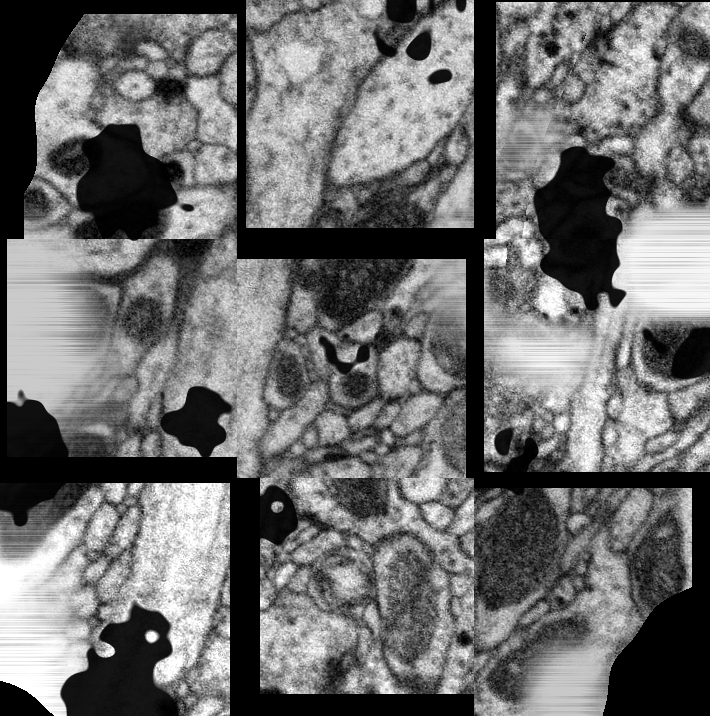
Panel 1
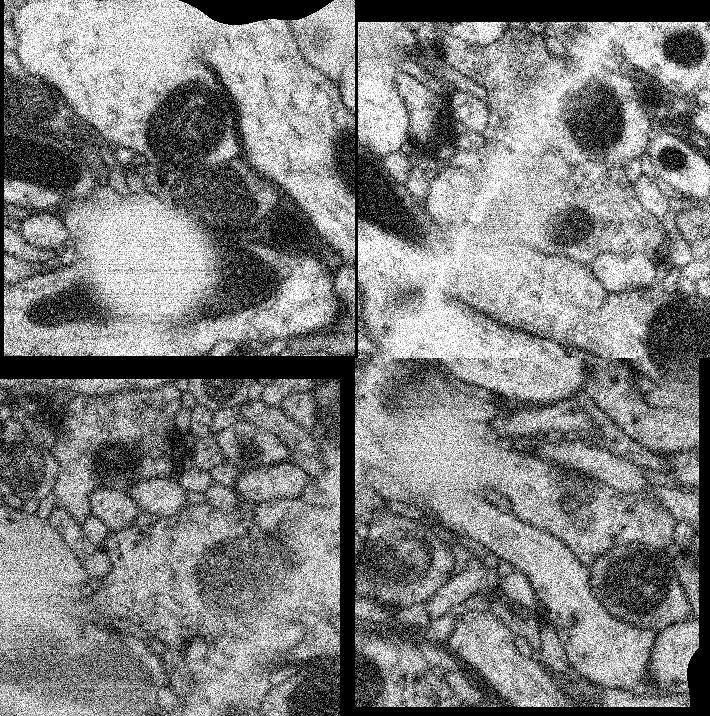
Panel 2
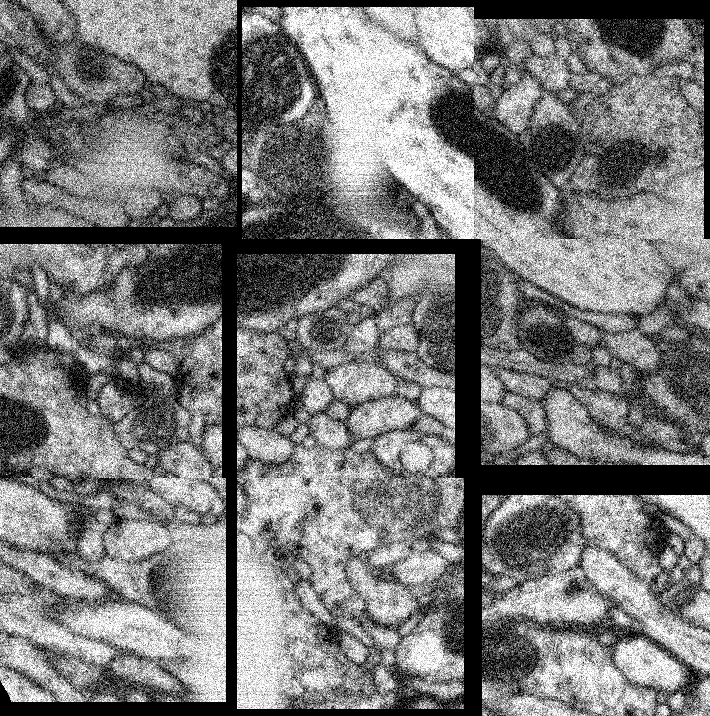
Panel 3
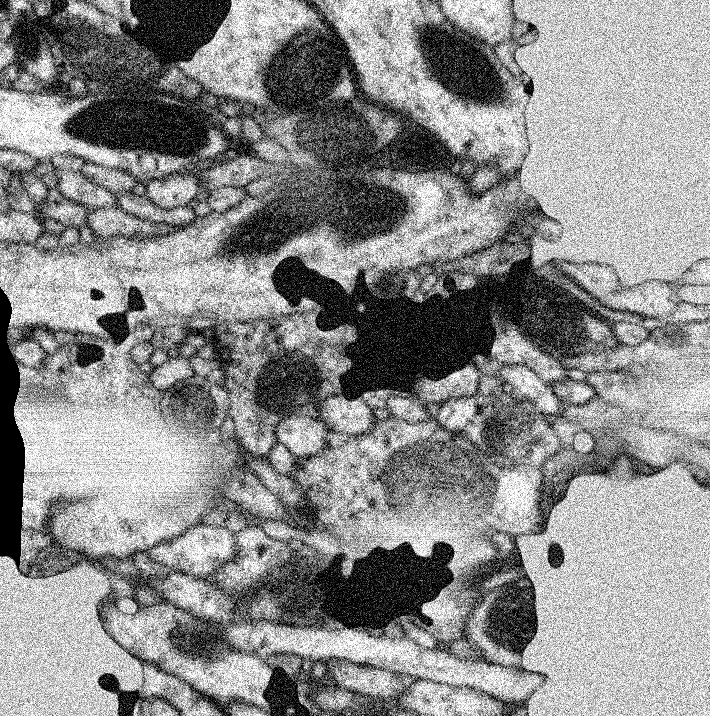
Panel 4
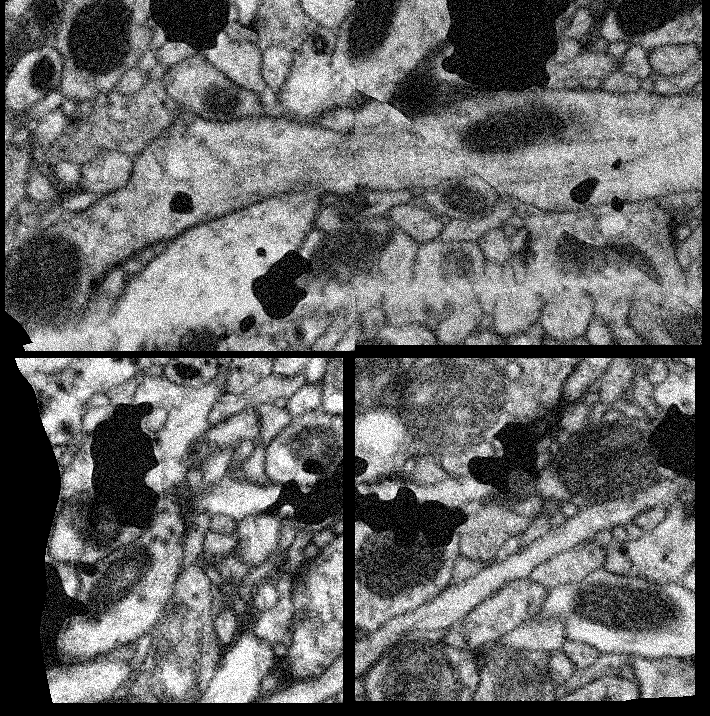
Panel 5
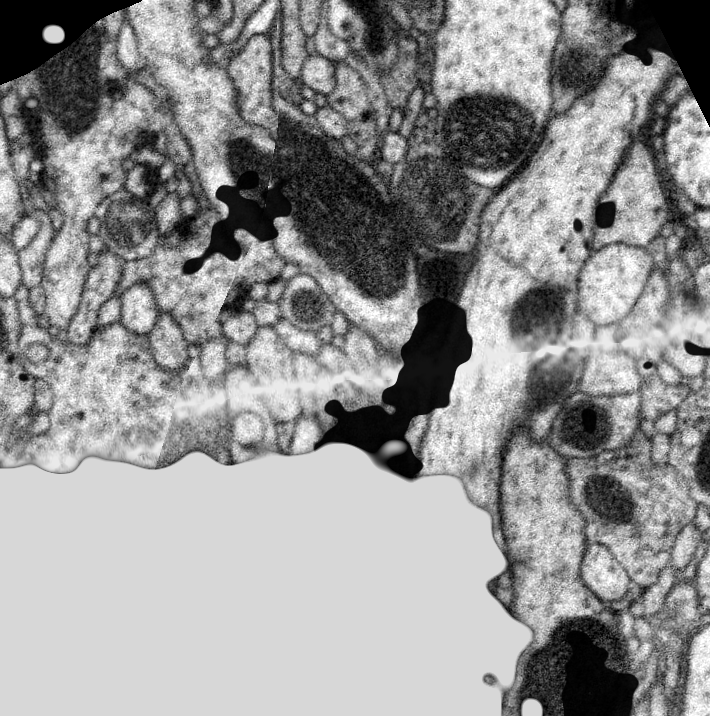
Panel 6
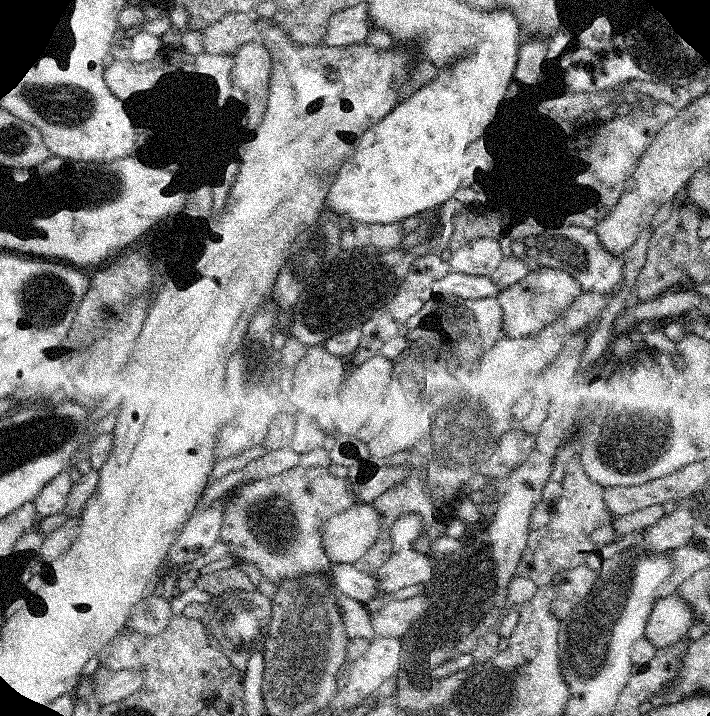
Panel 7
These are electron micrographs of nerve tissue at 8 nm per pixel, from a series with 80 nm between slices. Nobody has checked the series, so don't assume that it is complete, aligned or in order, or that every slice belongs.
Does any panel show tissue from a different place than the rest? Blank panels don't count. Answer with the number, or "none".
none

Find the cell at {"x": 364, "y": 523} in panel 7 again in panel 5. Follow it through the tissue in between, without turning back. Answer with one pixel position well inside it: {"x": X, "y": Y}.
{"x": 566, "y": 319}

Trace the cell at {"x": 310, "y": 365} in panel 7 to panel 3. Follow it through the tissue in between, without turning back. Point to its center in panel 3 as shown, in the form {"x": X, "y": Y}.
{"x": 352, "y": 384}

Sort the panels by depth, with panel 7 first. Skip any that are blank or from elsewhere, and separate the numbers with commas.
7, 1, 5, 4, 2, 6, 3

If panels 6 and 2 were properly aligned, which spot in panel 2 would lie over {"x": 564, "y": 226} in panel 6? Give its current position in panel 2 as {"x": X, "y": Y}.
{"x": 303, "y": 104}

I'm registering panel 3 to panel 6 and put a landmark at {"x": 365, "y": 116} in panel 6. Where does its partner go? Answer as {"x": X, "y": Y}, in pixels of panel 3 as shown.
{"x": 196, "y": 172}

